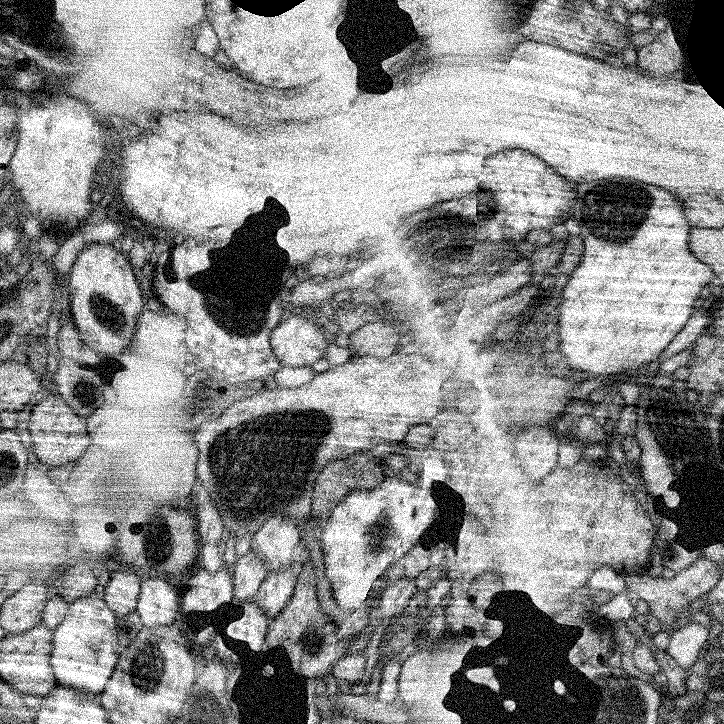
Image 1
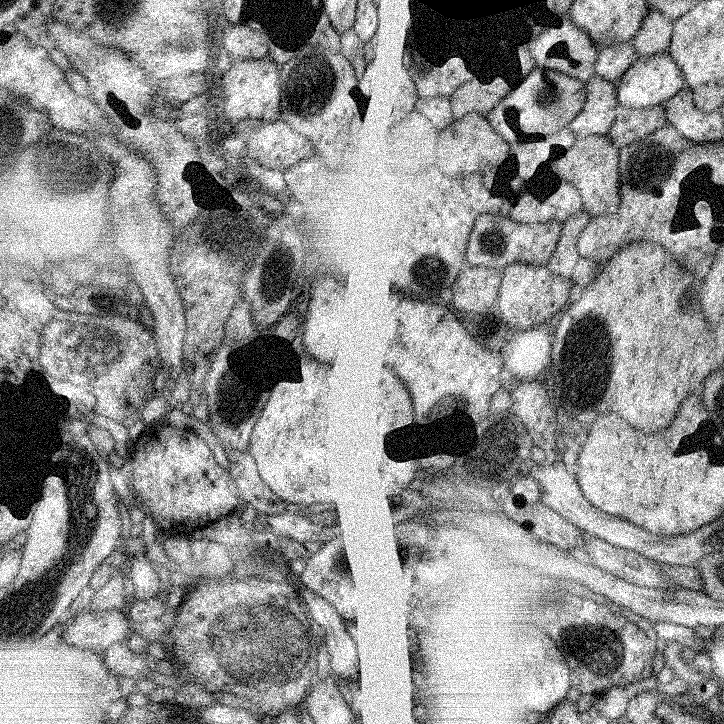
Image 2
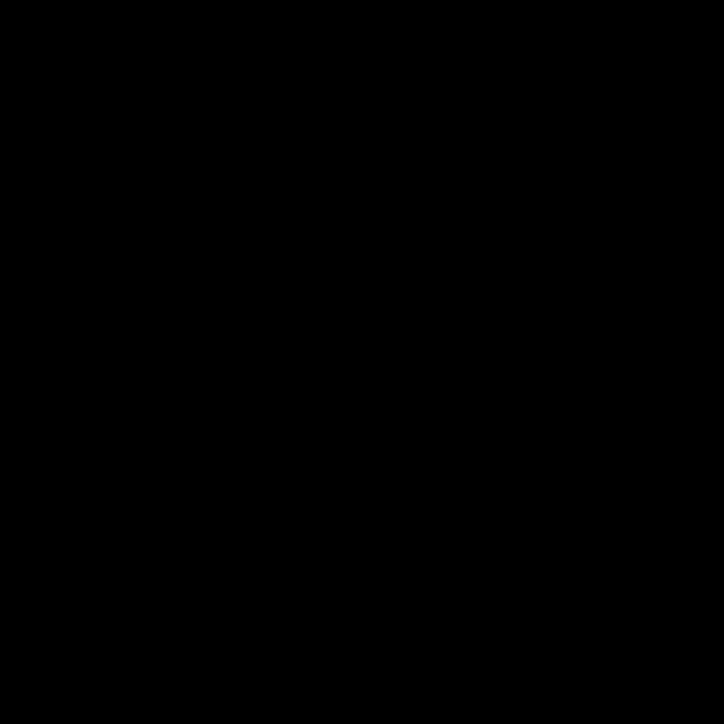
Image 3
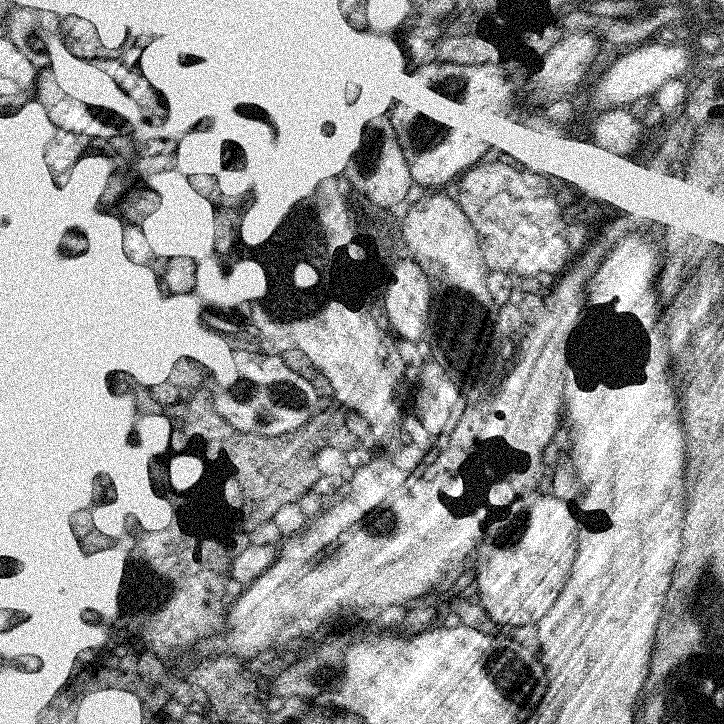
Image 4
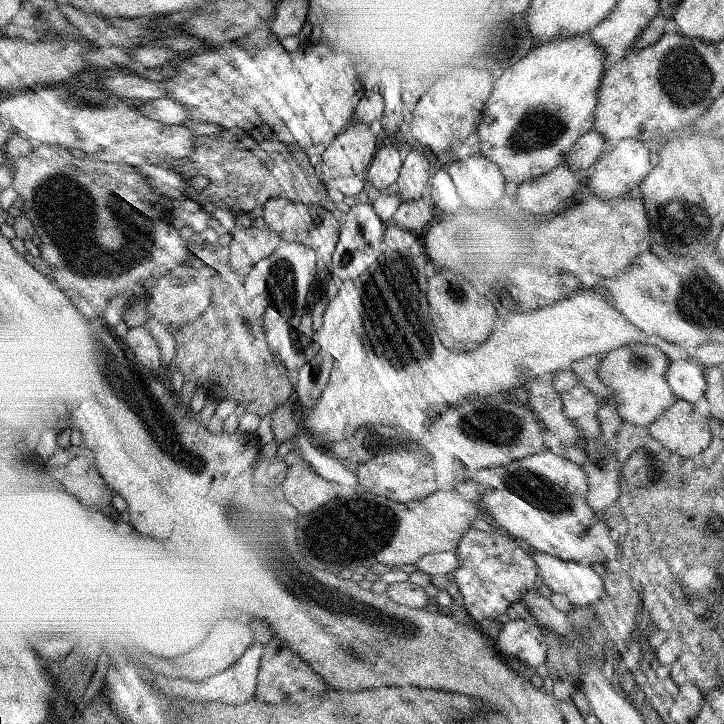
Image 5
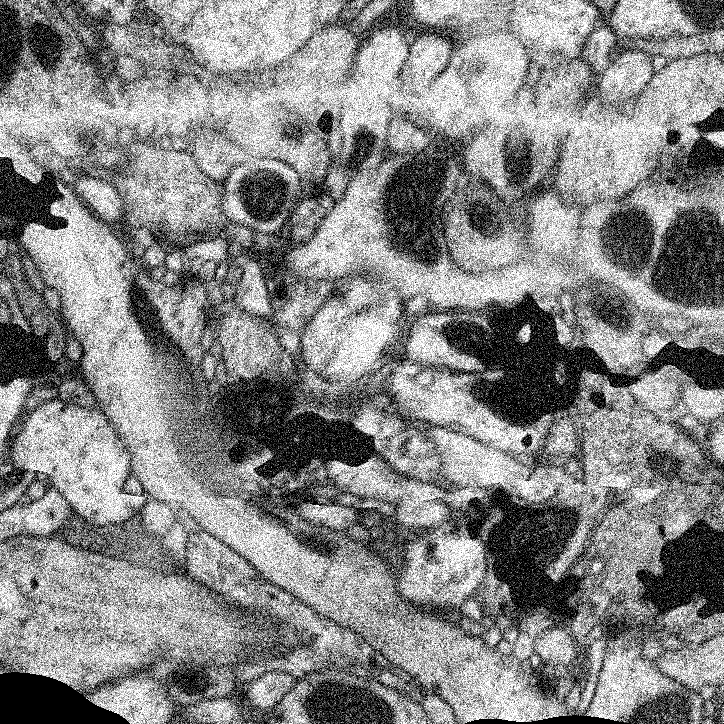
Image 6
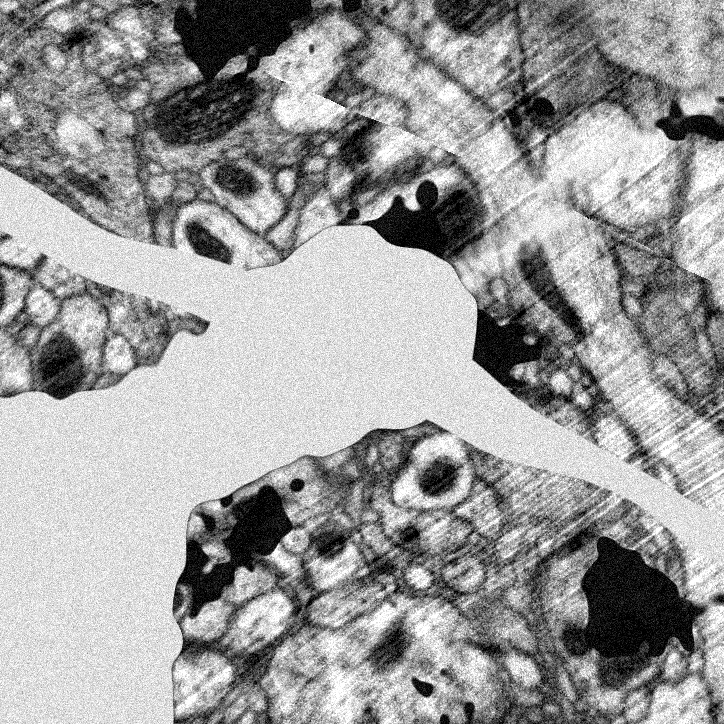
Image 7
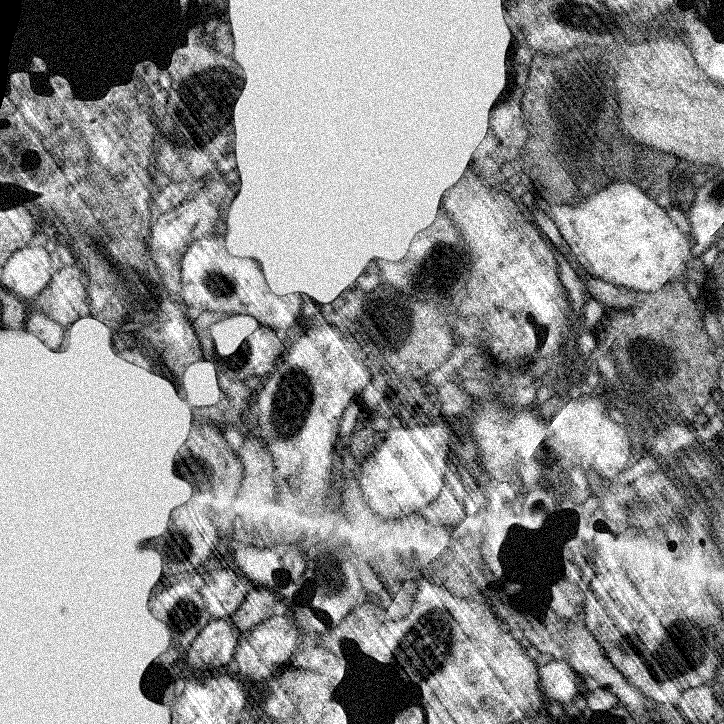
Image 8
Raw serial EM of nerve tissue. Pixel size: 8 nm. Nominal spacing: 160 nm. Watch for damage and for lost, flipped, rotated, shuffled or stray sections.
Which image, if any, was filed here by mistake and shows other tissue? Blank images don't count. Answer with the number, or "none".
2

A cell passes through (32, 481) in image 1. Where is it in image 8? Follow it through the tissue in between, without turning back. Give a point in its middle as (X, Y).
(43, 333)

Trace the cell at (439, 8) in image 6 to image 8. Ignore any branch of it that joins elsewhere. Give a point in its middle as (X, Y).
(191, 711)

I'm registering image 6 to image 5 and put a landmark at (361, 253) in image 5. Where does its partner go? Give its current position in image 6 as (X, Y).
(364, 167)

